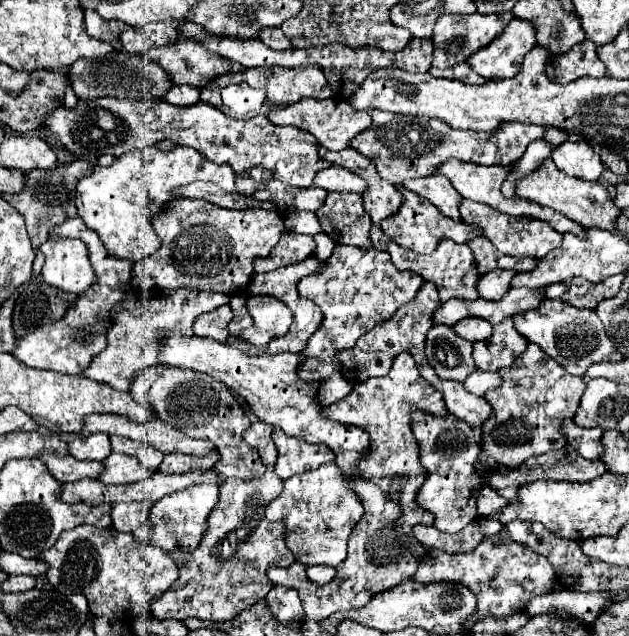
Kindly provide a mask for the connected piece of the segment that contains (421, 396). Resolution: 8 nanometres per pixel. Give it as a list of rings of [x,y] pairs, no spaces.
[[[402,353],[394,359],[388,375],[356,383],[350,395],[330,407],[324,407],[324,417],[332,417],[340,423],[358,425],[370,433],[370,453],[360,461],[356,475],[376,483],[382,491],[390,491],[390,499],[398,501],[404,507],[404,517],[398,521],[398,525],[406,533],[412,533],[414,525],[432,525],[434,521],[434,515],[422,509],[414,499],[414,493],[418,493],[418,485],[422,485],[422,477],[426,477],[426,473],[422,473],[422,465],[418,465],[418,443],[414,441],[412,433],[410,413],[416,409],[440,417],[448,413],[442,391],[434,389],[424,377],[420,377],[414,357],[410,357],[408,353]]]

